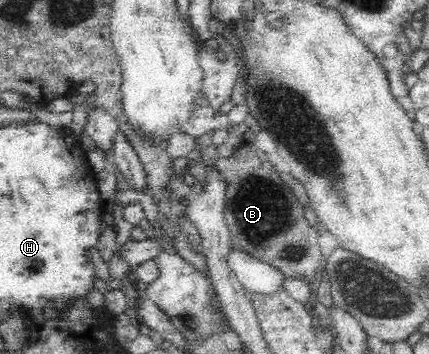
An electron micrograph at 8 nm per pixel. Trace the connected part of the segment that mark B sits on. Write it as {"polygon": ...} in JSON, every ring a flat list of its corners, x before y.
{"polygon":[[253,143,234,147,232,156,217,158,217,165,222,170,222,180,226,184,225,220,231,237,231,249,245,251,250,257,273,265,287,280,300,280,309,285,324,259,316,239,319,231,304,218,300,200,294,195,293,189,282,181,264,151]]}

